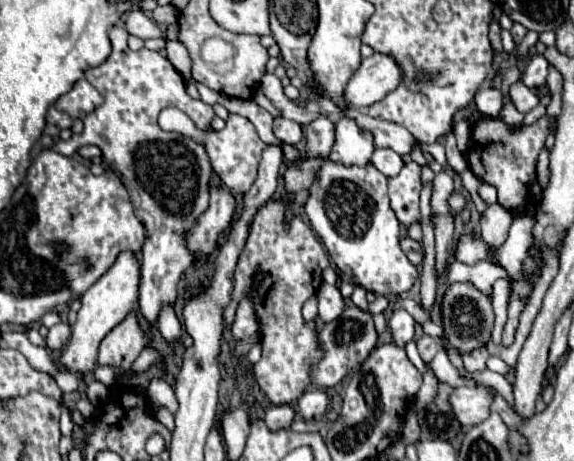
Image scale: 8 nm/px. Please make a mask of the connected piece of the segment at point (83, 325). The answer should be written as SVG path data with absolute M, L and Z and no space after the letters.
M121 251L117 261L109 267L109 271L81 297L81 317L73 325L73 335L61 355L61 365L65 369L69 369L73 373L75 371L81 371L81 373L93 371L95 359L97 359L97 347L99 347L101 339L115 325L119 325L127 317L127 313L133 311L133 307L137 303L139 277L141 277L141 269L139 269L139 261L137 261L135 253Z

